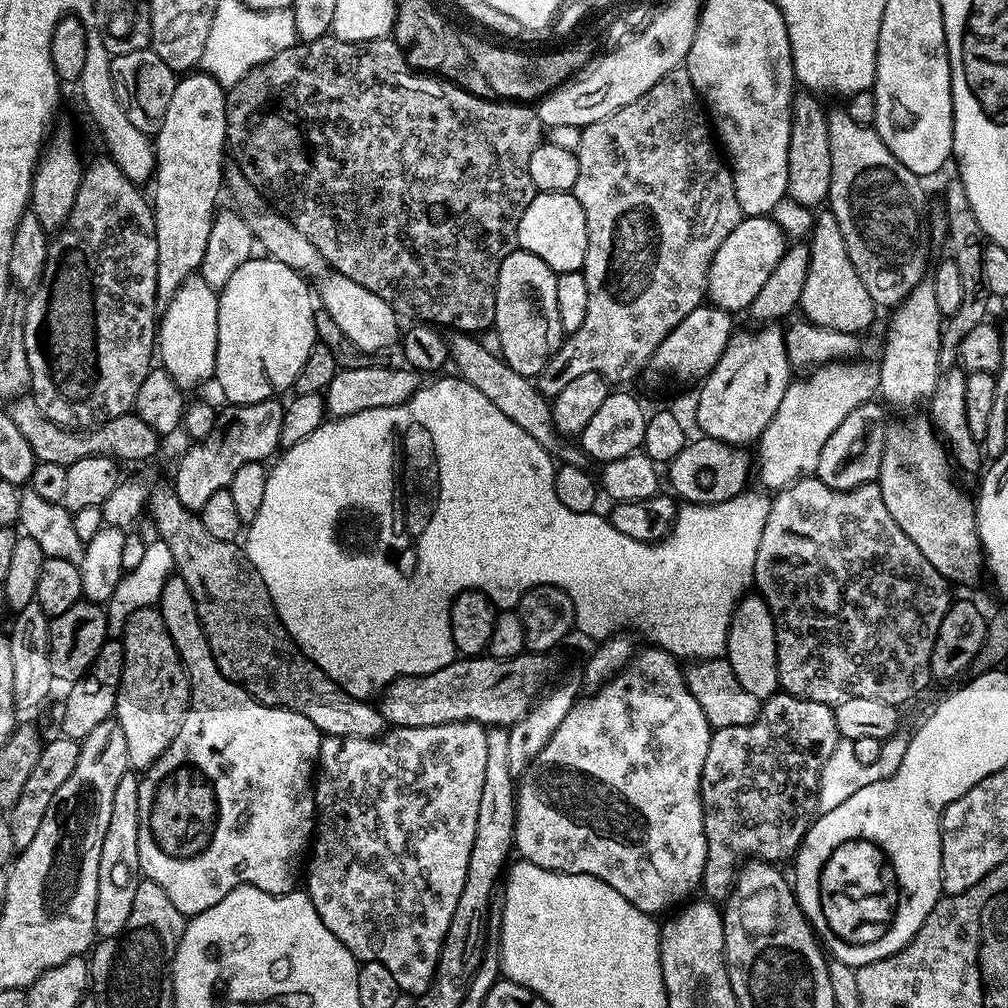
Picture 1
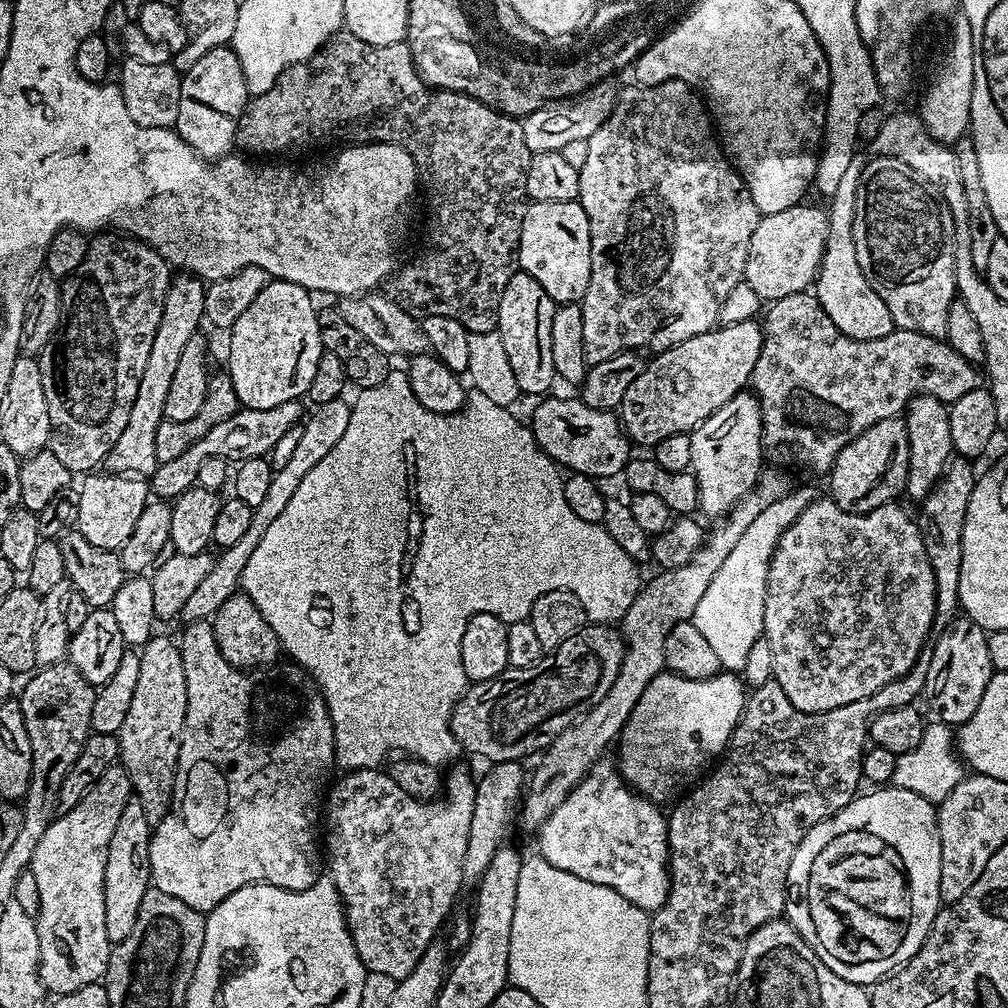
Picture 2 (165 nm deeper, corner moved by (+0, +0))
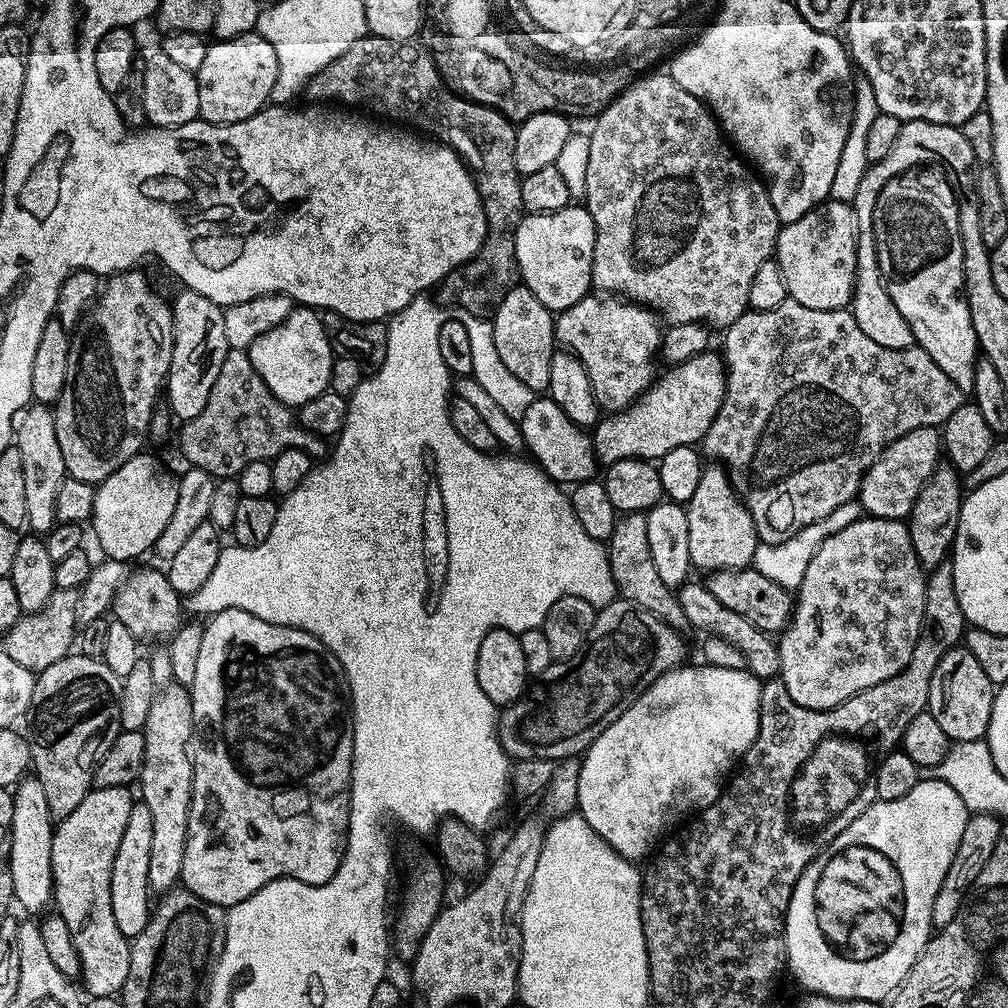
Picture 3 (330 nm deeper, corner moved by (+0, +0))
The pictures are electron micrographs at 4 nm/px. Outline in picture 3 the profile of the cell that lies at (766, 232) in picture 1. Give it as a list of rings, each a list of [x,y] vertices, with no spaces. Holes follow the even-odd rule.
[[[831,198],[819,204],[813,211],[802,214],[798,222],[790,222],[781,227],[778,238],[776,239],[776,250],[774,259],[776,265],[782,270],[782,278],[786,278],[786,290],[791,300],[798,302],[802,306],[810,306],[810,310],[838,310],[839,308],[848,308],[852,303],[852,291],[856,285],[856,263],[858,262],[858,222],[854,218],[854,210],[851,203],[843,200],[833,200]]]

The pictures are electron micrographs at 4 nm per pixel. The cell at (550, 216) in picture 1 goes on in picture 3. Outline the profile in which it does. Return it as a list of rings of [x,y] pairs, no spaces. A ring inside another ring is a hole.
[[[569,206],[553,212],[525,215],[516,231],[516,257],[523,287],[536,295],[548,311],[559,314],[589,295],[593,287],[592,259],[596,227],[587,207]]]

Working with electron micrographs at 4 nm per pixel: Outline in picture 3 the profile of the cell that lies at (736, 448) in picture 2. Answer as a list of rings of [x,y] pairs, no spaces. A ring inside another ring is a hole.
[[[720,466],[705,467],[694,498],[686,505],[690,522],[690,558],[693,569],[705,568],[705,573],[729,572],[735,568],[747,568],[752,564],[758,543],[754,518],[736,495],[732,480]]]

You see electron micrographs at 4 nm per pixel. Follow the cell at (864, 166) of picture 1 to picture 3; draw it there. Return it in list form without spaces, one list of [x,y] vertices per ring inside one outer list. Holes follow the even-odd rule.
[[[913,170],[902,176],[893,176],[892,180],[878,194],[878,202],[874,206],[874,242],[878,250],[878,266],[884,275],[884,285],[894,306],[898,306],[898,314],[902,314],[902,318],[906,318],[912,331],[915,347],[926,350],[926,354],[930,354],[930,358],[934,358],[934,362],[938,362],[938,367],[949,376],[950,382],[954,382],[954,386],[958,386],[958,390],[962,390],[965,394],[971,393],[974,386],[975,368],[981,350],[976,337],[976,327],[970,314],[970,306],[964,293],[964,235],[960,233],[960,206],[951,183],[936,170]]]

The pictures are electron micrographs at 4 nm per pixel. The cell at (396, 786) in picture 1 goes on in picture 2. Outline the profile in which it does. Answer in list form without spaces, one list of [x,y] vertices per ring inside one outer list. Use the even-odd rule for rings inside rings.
[[[449,767],[442,780],[442,798],[435,802],[415,800],[394,778],[380,768],[357,768],[343,773],[344,777],[333,783],[326,792],[326,811],[322,816],[322,844],[326,849],[326,868],[330,871],[330,879],[338,890],[340,899],[344,902],[344,917],[348,920],[348,929],[352,935],[354,946],[358,950],[358,958],[363,962],[365,969],[378,974],[390,974],[396,981],[404,980],[414,966],[418,966],[418,958],[437,939],[436,931],[449,919],[448,911],[456,900],[460,888],[464,884],[462,878],[462,858],[466,858],[466,842],[470,838],[470,820],[474,818],[474,794],[476,793],[476,780],[464,768]]]

